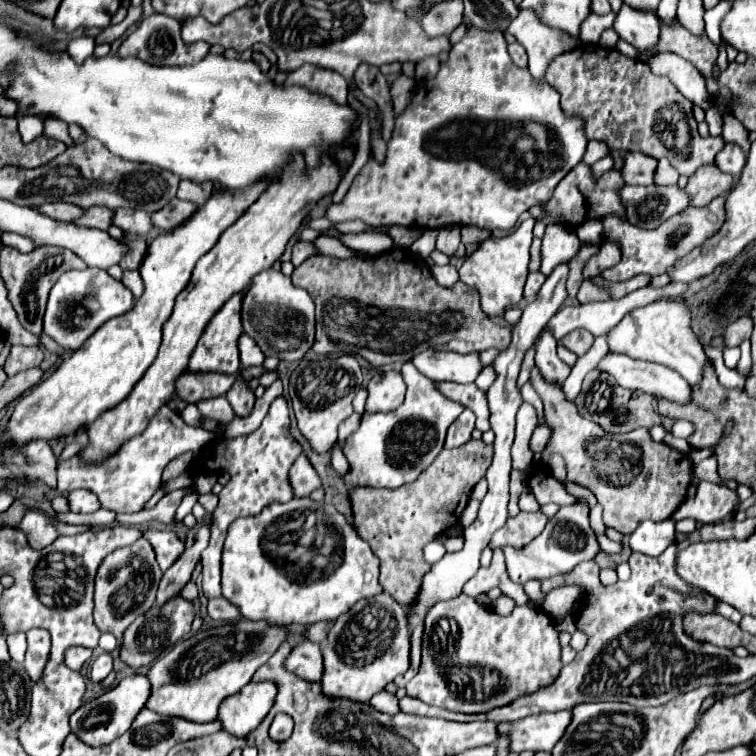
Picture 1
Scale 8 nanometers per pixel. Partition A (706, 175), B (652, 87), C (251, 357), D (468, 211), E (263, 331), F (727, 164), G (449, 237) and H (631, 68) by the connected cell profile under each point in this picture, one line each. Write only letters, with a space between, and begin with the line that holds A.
A
B H
C
D
E
F
G

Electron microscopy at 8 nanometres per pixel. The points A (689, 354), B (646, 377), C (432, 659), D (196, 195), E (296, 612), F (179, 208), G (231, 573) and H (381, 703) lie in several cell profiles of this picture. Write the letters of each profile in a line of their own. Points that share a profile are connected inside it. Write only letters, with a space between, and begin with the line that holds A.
A
B
C
D
E G
F
H

